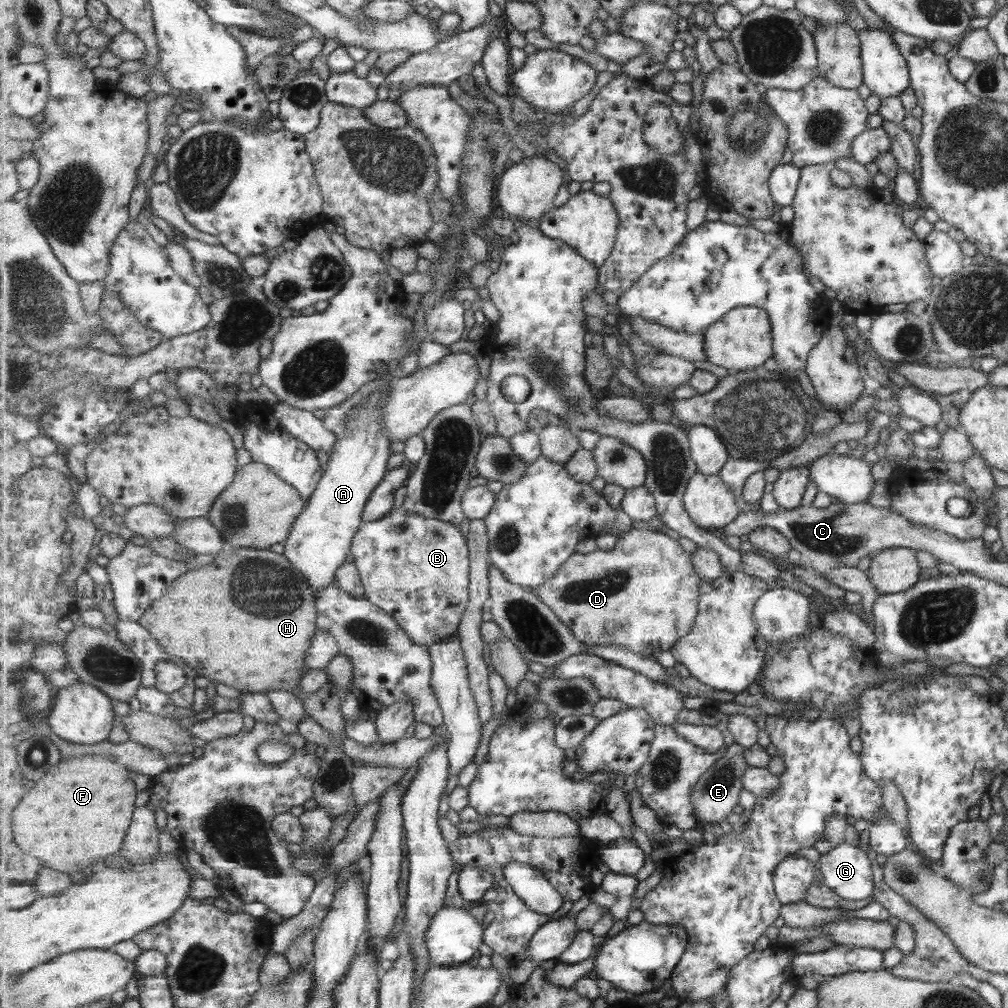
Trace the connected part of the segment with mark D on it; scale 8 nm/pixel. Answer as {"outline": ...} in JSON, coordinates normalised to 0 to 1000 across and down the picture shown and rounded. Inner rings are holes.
{"outline":[[[626,525],[624,528],[620,528],[613,535],[612,542],[605,547],[592,545],[586,549],[576,550],[570,549],[558,563],[555,564],[554,569],[551,570],[549,575],[542,577],[539,581],[536,581],[531,585],[531,588],[535,590],[541,596],[541,599],[545,600],[545,603],[551,607],[552,611],[558,615],[558,617],[566,623],[570,632],[580,640],[590,641],[618,641],[618,643],[624,643],[628,649],[636,651],[636,653],[652,653],[654,649],[658,647],[665,647],[670,639],[675,634],[683,631],[689,621],[691,611],[694,607],[694,579],[697,573],[692,570],[688,563],[688,557],[687,556],[687,550],[680,548],[678,542],[668,534],[665,534],[660,529],[650,526],[635,526]]]}

